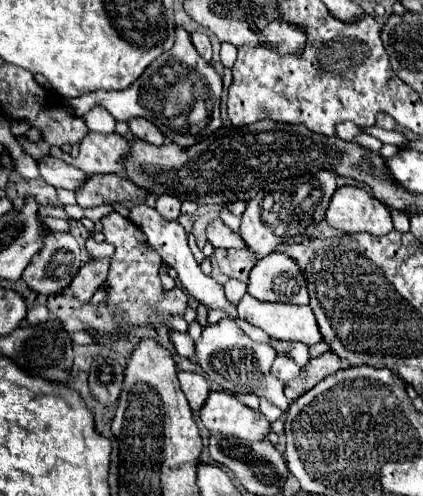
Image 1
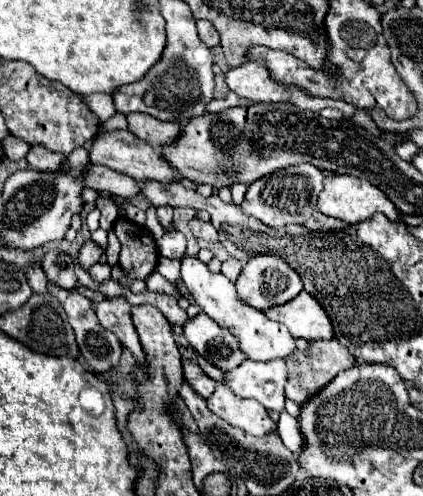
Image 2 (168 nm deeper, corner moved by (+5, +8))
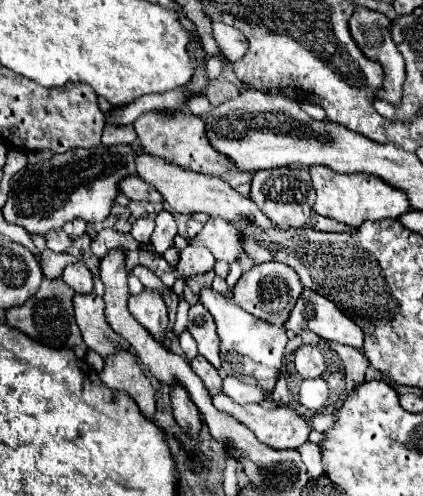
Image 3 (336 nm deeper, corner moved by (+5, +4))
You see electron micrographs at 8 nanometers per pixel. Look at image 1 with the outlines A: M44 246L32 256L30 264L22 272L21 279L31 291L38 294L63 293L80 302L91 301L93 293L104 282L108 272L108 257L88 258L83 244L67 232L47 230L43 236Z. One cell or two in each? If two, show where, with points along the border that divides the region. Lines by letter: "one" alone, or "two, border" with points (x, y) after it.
A: two, border (87, 257), (74, 275), (62, 292)

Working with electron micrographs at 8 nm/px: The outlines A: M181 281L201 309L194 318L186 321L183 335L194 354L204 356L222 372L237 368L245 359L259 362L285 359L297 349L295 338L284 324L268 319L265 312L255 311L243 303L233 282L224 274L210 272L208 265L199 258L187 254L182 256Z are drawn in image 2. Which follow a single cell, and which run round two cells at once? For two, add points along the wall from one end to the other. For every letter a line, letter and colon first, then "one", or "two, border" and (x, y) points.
A: two, border (201, 311), (228, 330), (237, 341), (237, 345), (246, 358)

